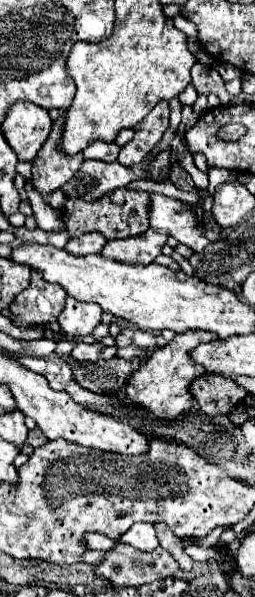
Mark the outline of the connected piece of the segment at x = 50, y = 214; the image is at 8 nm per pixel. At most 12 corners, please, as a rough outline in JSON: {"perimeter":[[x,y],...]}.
{"perimeter":[[26,178],[28,202],[38,228],[62,232],[62,212],[50,208]]}

